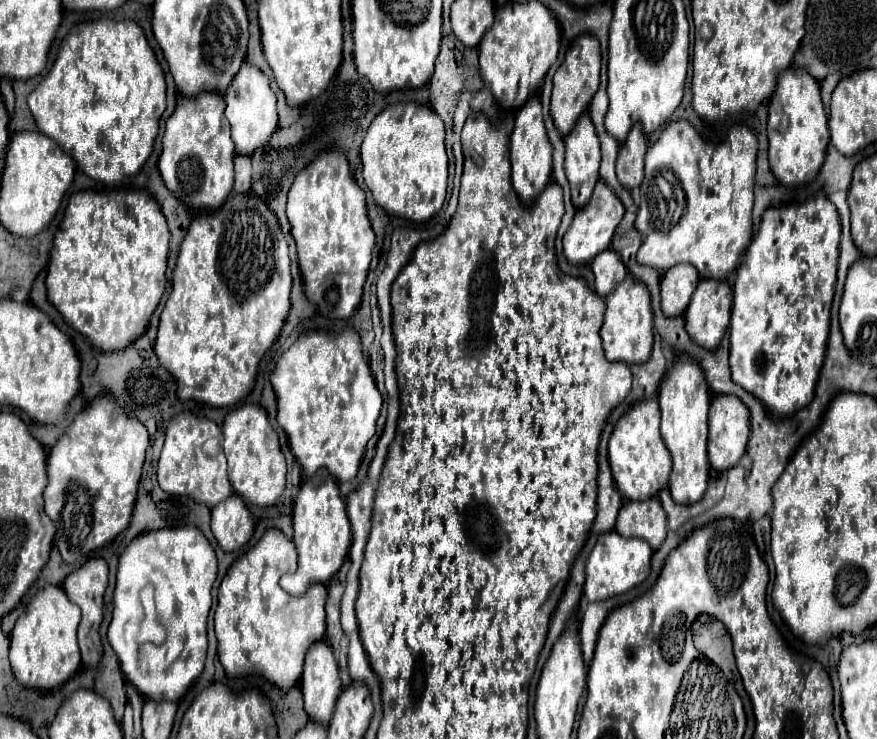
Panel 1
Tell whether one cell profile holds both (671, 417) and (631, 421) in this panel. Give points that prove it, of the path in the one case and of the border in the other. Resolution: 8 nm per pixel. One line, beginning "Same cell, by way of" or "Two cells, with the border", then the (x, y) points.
Two cells, with the border (657, 399), (659, 402), (659, 409), (661, 410), (660, 434), (664, 439), (664, 444), (666, 444), (668, 450), (670, 451), (673, 462), (668, 487)

